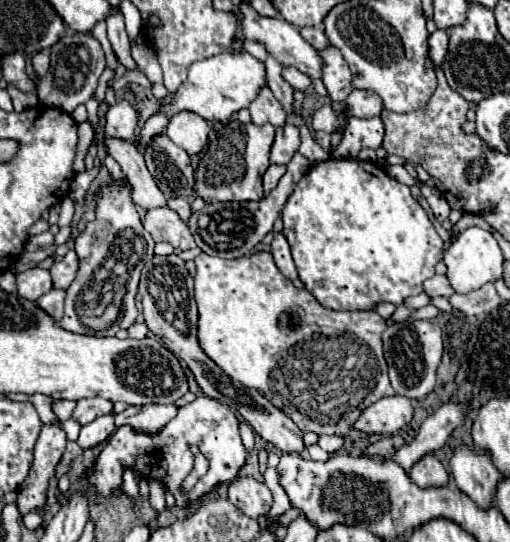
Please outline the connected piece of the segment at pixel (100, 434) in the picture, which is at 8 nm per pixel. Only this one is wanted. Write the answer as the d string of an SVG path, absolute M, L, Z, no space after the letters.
M102 415L102 417L96 417L92 423L84 425L80 429L80 437L78 437L78 445L82 449L88 449L88 447L94 447L102 441L106 441L112 431L114 431L114 415Z

